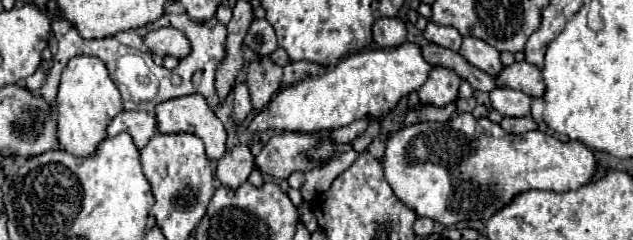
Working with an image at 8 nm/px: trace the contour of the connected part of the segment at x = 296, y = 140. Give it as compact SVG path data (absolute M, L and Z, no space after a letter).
M289 132L289 134L273 136L263 146L259 156L255 156L255 166L263 174L269 174L269 176L281 178L281 180L285 180L295 170L301 170L301 172L313 170L315 166L321 166L321 164L307 158L305 150L309 150L317 142L319 140L311 134Z

